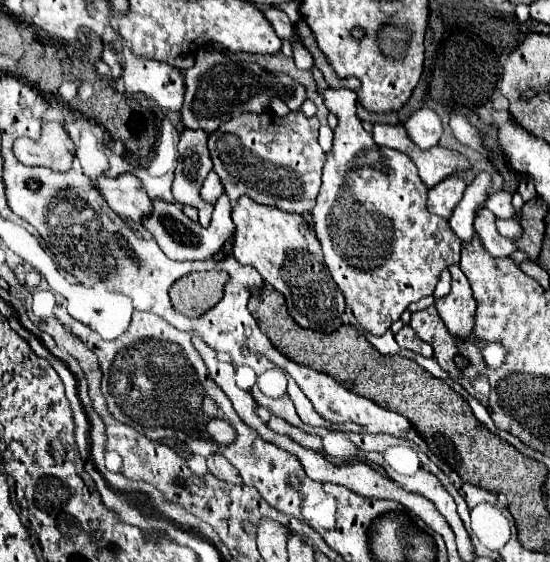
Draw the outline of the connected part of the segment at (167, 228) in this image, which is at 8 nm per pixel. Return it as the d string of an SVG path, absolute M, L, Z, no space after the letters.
M223 194L215 204L215 212L213 212L213 220L209 228L203 228L201 224L189 220L179 204L175 202L165 202L165 200L153 200L153 212L143 216L141 220L143 228L149 230L153 234L153 238L157 240L157 244L161 246L161 250L171 258L171 260L205 260L211 258L223 244L225 240L233 234L233 220L231 220L231 202L229 196Z

